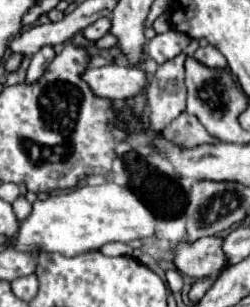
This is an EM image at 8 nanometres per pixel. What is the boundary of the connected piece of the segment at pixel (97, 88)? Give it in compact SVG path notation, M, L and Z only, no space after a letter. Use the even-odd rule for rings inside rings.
M105 65L83 71L81 79L89 85L93 95L111 101L123 101L147 87L147 73L141 67Z

